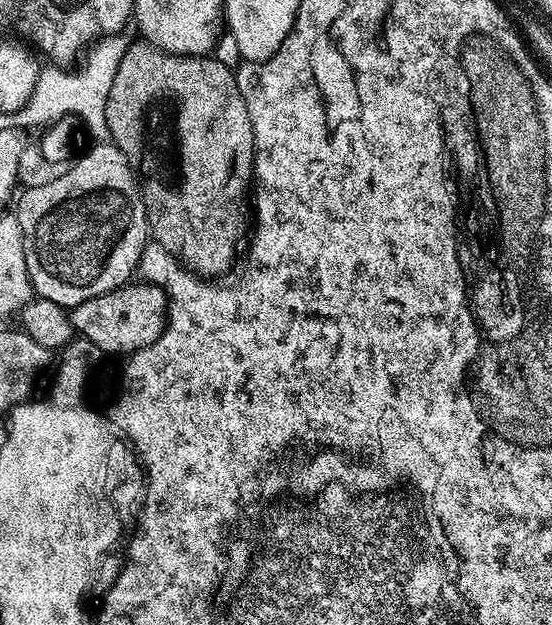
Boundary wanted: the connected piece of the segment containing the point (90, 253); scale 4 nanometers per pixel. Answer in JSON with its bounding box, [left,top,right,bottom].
[17,143,149,307]

